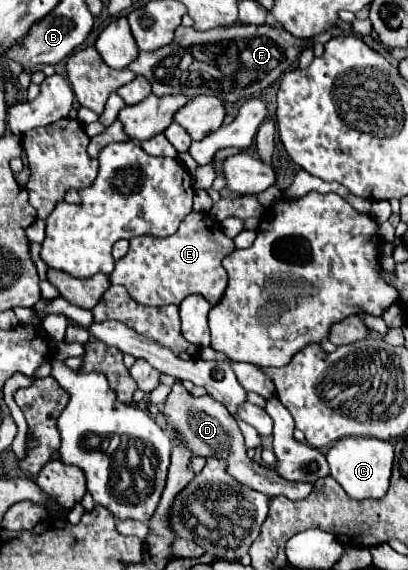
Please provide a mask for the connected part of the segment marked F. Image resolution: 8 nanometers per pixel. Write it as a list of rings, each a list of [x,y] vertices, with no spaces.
[[[230,25],[196,31],[194,27],[178,27],[172,43],[156,51],[140,51],[128,65],[136,75],[144,75],[156,97],[164,95],[214,95],[228,103],[238,103],[250,95],[260,93],[274,83],[282,73],[294,69],[300,53],[314,43],[328,43],[332,35],[320,33],[312,39],[290,35],[278,25]]]

